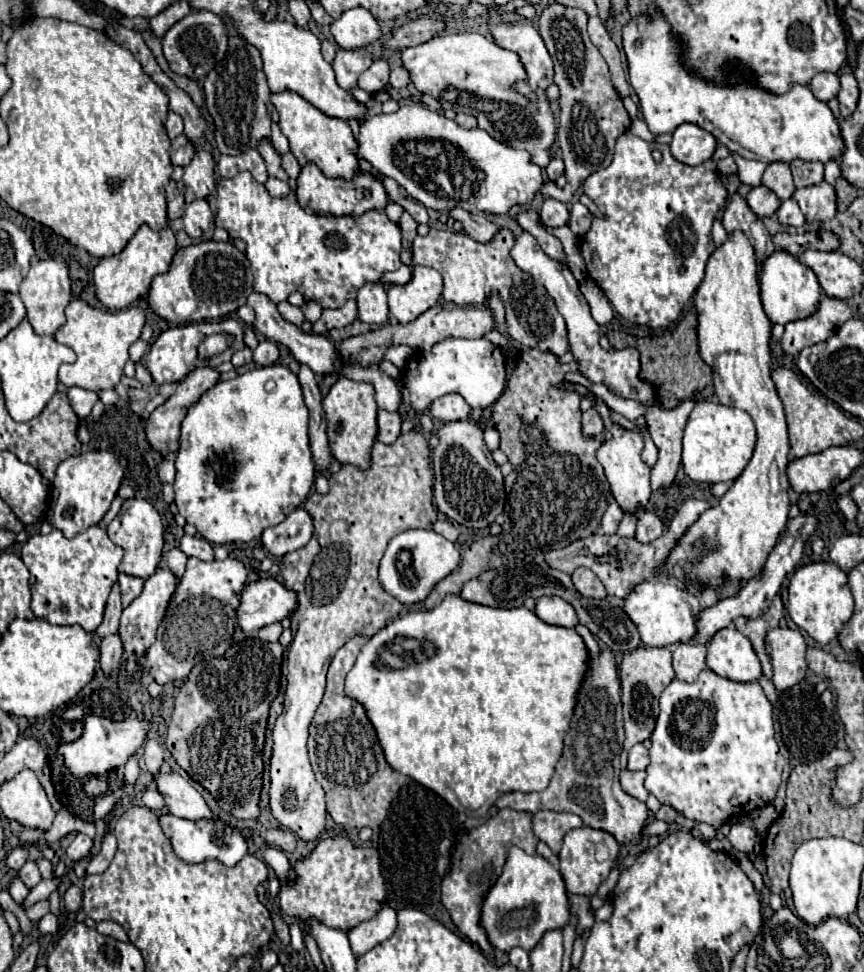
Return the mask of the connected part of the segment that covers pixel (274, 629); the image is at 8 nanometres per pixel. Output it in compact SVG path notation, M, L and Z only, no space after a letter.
M274 622L272 626L264 626L264 628L258 632L258 636L260 636L262 640L268 640L268 642L276 642L276 640L280 638L280 634L282 634L282 626L280 626L278 622Z

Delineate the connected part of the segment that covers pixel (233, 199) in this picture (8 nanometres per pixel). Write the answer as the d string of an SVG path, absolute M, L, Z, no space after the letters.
M238 172L234 178L220 178L218 180L218 196L216 196L216 226L224 228L230 238L242 238L246 242L246 258L250 260L250 266L252 266L252 274L254 274L254 290L256 292L262 292L266 294L272 302L284 302L288 298L290 292L300 292L304 296L304 300L314 300L318 302L322 308L340 308L344 306L346 300L354 298L356 292L366 284L366 282L378 282L382 278L384 272L388 270L398 270L400 268L400 250L402 250L402 232L400 232L400 226L396 222L392 222L384 210L372 210L372 212L366 212L358 218L354 216L320 216L320 214L310 214L306 210L302 210L296 202L296 196L294 192L290 192L286 198L272 198L268 194L268 190L264 188L264 184L258 184L250 172Z

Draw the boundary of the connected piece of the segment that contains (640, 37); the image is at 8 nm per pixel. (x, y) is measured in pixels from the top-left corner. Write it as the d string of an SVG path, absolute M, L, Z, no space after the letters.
M658 10L654 12L654 16L636 16L632 22L628 22L628 26L624 28L624 52L628 58L630 84L640 96L640 110L652 134L674 132L684 122L698 124L700 128L710 132L720 144L728 146L728 150L740 154L742 158L760 160L766 164L792 162L796 158L808 160L808 162L818 160L826 164L830 160L840 158L840 154L844 154L844 142L840 136L840 126L838 126L836 116L832 114L826 102L820 102L814 98L808 86L796 84L790 92L776 96L748 82L738 84L738 86L714 86L686 72L684 66L678 62L680 44L672 38L670 26Z

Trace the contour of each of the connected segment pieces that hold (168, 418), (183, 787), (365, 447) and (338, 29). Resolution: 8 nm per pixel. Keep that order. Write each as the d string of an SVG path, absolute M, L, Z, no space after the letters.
M200 366L200 368L192 370L182 382L178 382L176 392L174 392L162 406L158 406L158 408L150 414L150 418L148 418L146 424L144 424L144 430L146 430L146 440L150 442L150 446L152 446L156 452L168 454L168 452L176 452L176 450L178 450L178 446L180 446L180 424L182 424L182 420L184 420L184 416L186 416L186 410L188 410L208 388L212 388L216 382L218 382L218 372L216 372L214 368L210 368L210 366Z
M156 772L154 780L158 784L158 792L164 796L164 804L172 816L198 820L198 818L212 818L208 804L204 802L202 794L190 786L180 774L176 772Z
M338 378L336 384L322 400L322 408L328 422L328 440L332 456L340 464L354 464L356 468L370 466L370 448L376 438L376 400L374 388L366 382L354 382L350 378Z
M352 8L332 22L330 32L340 48L362 48L382 36L378 20L364 8Z

